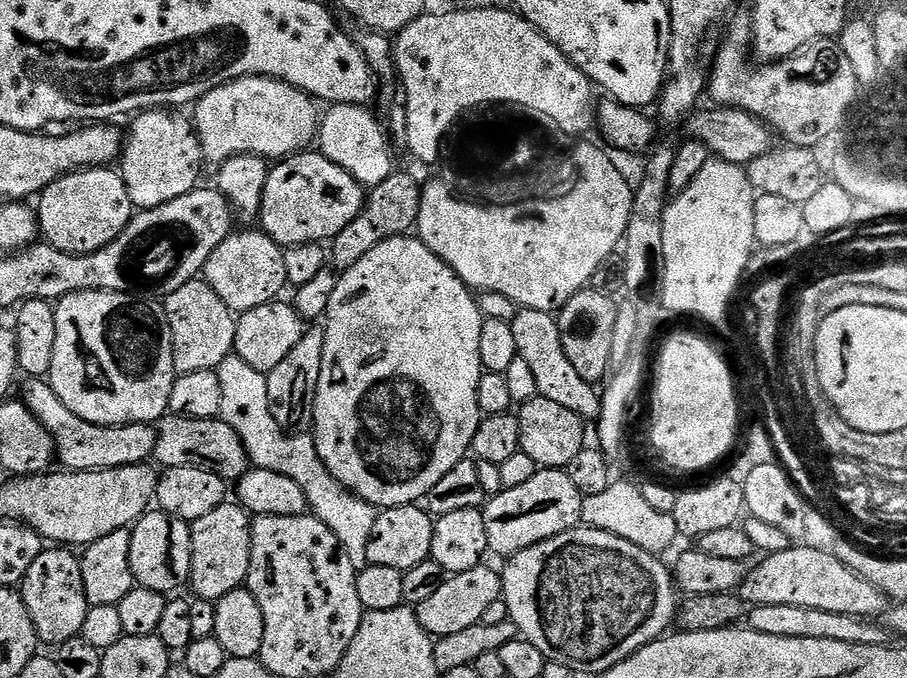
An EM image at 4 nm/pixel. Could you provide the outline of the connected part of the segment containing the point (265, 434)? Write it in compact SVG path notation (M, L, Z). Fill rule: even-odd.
M235 354L225 358L219 368L218 382L222 382L222 410L219 419L225 420L242 438L246 446L251 467L262 470L274 470L274 474L286 474L286 478L294 478L298 486L302 486L302 494L306 494L311 515L326 526L330 526L330 534L342 542L346 554L350 554L350 562L354 562L357 570L367 566L366 546L370 546L370 534L374 534L374 522L378 515L377 508L356 496L350 489L344 488L326 470L316 449L315 439L308 434L293 434L284 431L272 413L272 399L268 397L267 375Z

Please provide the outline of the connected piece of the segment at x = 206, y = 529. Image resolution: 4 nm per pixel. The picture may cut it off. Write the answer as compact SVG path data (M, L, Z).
M225 502L218 510L191 521L192 569L190 588L201 600L221 600L230 590L241 587L248 579L250 570L250 546L252 545L253 517L239 503Z

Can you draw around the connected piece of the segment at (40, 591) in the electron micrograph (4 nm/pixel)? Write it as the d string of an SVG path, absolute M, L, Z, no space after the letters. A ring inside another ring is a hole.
M48 546L26 570L26 578L18 591L26 602L26 610L34 622L36 639L41 645L55 646L80 634L82 622L86 622L89 602L82 586L80 556L64 546Z

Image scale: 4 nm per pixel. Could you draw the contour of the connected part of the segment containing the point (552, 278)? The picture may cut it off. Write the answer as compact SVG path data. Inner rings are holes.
M580 148L576 164L584 168L584 180L580 188L568 196L568 200L540 202L526 200L514 204L500 204L500 212L480 212L480 208L464 208L448 196L444 184L423 185L420 193L420 213L416 219L415 231L430 251L442 262L456 271L463 284L477 293L497 292L506 294L520 308L533 308L555 313L563 304L570 302L574 294L592 283L592 275L609 255L621 247L630 222L634 188L620 173L615 159L605 160L593 148Z

